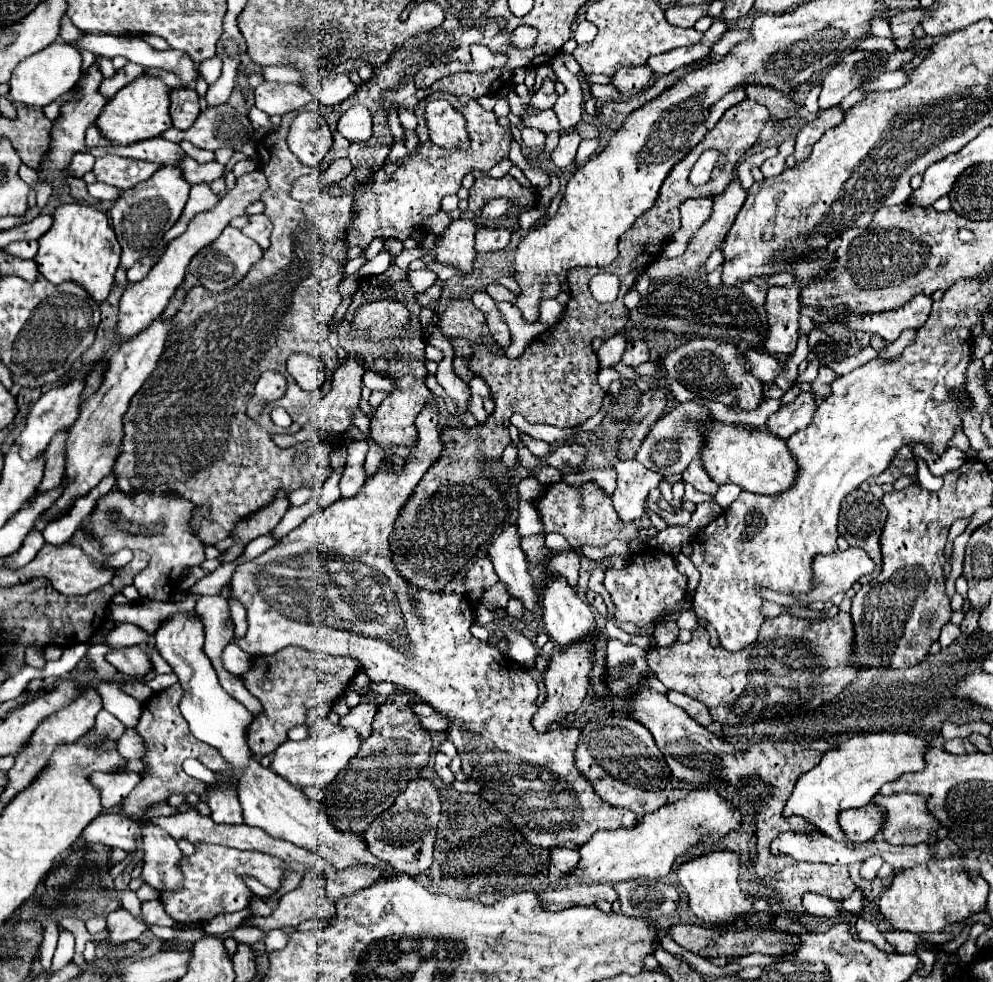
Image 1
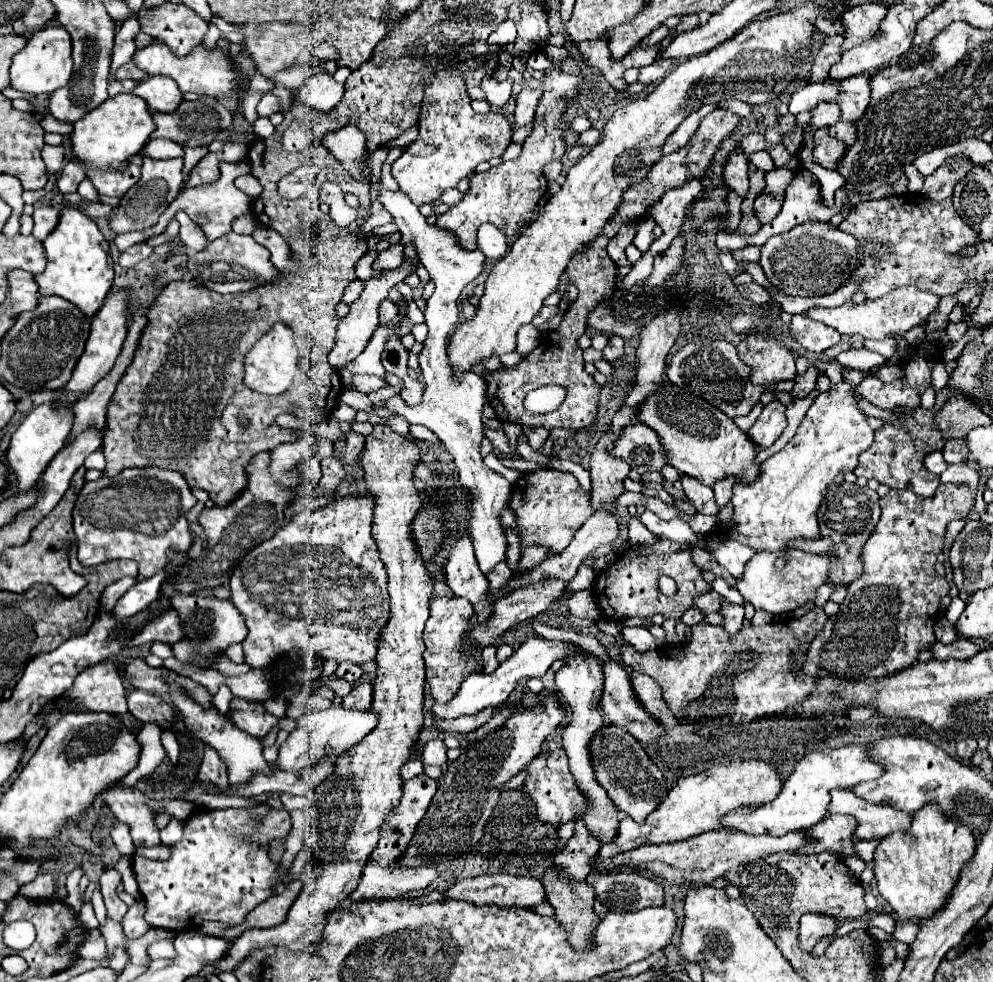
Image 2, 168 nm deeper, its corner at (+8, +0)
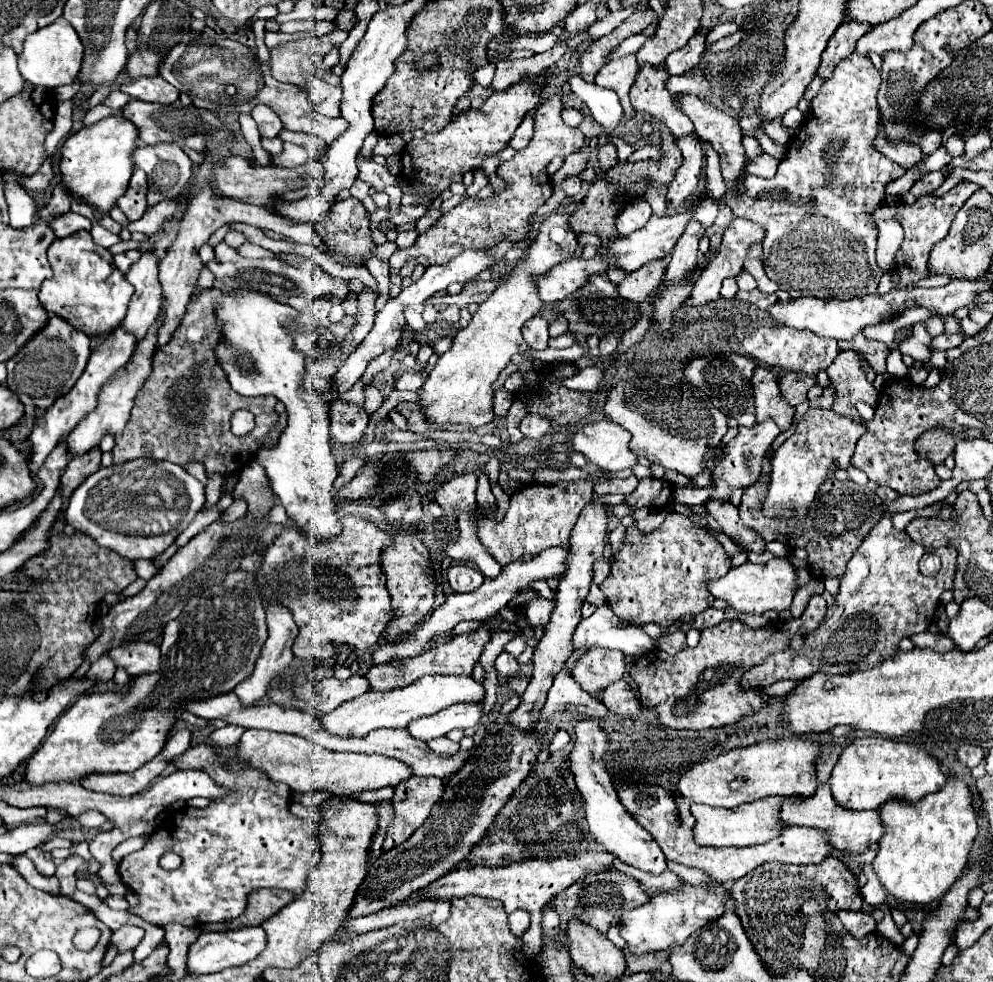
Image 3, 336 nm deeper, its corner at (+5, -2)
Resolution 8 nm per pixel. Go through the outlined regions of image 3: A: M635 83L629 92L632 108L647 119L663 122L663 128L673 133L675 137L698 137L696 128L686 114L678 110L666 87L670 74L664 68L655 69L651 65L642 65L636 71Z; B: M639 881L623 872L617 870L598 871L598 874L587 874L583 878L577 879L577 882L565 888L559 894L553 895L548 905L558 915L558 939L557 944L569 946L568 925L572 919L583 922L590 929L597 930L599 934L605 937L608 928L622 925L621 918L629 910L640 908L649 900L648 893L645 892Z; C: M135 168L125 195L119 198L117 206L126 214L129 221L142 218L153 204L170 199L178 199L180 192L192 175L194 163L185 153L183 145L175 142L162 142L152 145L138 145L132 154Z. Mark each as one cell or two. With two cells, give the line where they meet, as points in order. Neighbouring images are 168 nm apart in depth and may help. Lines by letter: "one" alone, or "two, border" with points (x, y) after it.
A: one
B: one
C: two, border (136, 167), (144, 173), (149, 184), (146, 194), (148, 207)

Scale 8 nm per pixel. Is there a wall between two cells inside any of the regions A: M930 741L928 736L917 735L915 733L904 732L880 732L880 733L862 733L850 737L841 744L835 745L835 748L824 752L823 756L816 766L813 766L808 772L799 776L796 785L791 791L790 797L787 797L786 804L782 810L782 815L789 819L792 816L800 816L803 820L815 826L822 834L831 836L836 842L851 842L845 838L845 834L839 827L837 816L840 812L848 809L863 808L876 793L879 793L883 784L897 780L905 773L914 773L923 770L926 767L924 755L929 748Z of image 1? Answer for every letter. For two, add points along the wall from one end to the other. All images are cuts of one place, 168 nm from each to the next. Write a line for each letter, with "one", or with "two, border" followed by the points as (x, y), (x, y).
A: one

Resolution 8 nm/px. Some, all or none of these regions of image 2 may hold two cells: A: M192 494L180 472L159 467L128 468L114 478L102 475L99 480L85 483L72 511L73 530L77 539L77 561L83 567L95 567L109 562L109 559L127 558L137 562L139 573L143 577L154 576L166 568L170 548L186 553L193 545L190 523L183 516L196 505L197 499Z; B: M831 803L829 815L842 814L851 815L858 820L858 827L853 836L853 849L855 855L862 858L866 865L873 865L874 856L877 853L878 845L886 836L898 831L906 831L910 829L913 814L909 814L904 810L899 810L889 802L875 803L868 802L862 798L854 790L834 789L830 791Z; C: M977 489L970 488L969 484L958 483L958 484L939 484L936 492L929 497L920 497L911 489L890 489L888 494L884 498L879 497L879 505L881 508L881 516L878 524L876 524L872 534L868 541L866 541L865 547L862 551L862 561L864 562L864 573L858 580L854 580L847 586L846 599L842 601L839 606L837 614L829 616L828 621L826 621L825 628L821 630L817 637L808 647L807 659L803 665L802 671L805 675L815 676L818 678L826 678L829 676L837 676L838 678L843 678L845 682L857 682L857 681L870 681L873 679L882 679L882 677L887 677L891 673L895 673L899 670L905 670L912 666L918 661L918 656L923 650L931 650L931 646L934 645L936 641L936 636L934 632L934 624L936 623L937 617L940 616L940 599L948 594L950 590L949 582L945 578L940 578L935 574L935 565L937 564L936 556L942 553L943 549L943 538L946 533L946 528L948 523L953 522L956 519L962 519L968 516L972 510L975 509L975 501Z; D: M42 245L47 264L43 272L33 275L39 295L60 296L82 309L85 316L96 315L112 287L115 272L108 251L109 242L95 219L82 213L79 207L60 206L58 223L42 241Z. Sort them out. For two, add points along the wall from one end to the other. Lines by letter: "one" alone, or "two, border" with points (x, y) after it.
A: one
B: two, border (881, 840), (857, 839), (853, 841)
C: one
D: one

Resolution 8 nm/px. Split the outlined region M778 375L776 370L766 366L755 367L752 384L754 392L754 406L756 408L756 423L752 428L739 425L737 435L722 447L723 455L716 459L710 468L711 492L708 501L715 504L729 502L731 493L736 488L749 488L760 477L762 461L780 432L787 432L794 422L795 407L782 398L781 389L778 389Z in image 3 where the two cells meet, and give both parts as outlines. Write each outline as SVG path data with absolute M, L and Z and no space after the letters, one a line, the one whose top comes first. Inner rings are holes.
M761 365L755 367L752 384L756 423L773 421L780 432L787 432L794 422L796 409L782 398L777 380L776 370Z
M773 421L755 423L752 428L739 425L735 438L729 440L722 447L723 455L716 459L710 468L711 492L709 492L707 500L715 504L724 504L730 501L731 493L736 488L749 488L749 486L755 484L762 471L763 458L766 457L765 455L768 454L772 442L779 434L779 427Z

